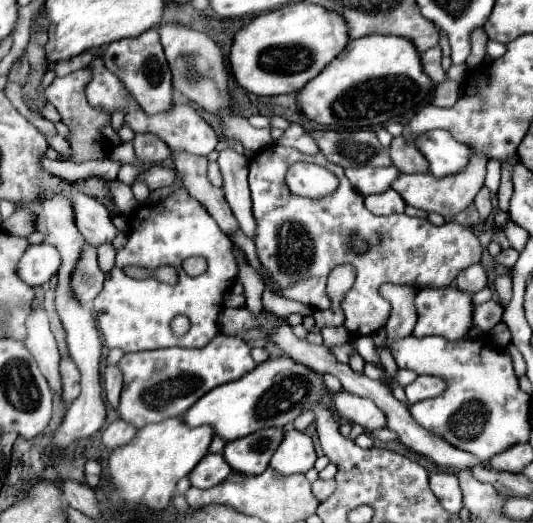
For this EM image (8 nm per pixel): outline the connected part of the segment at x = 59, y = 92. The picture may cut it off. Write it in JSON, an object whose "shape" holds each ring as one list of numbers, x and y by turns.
{"shape":[[81,68,77,72,71,72,63,78,55,78,49,88,45,90,47,100,57,108,57,112,61,114,63,122,69,126,71,130,71,138,69,144,73,148,73,160,75,162,85,162,85,160,101,160,103,152,107,150,107,146,103,144,103,136,99,132,99,128,109,126,109,114,105,114,103,110,97,110,93,106,89,106,87,98,85,98,85,84,89,82,89,70]]}

